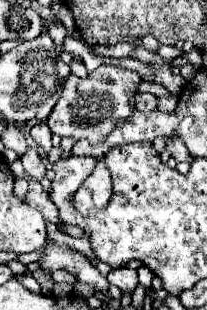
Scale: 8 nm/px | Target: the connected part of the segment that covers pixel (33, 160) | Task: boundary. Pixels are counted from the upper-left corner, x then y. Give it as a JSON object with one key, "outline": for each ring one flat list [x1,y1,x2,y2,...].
{"outline":[[30,145,28,151,26,151,26,155,22,155,20,161,22,161,26,173,30,173,36,181,40,181,46,175,46,165,44,165,44,159,40,157,36,145]]}

